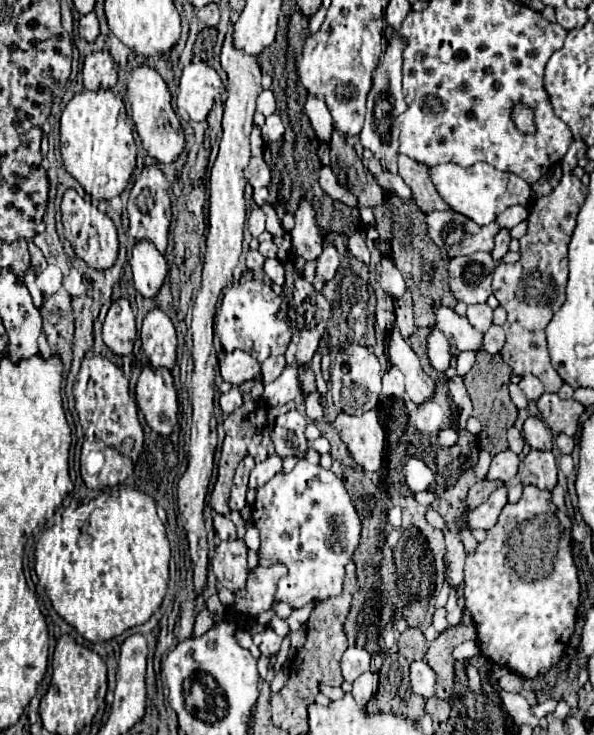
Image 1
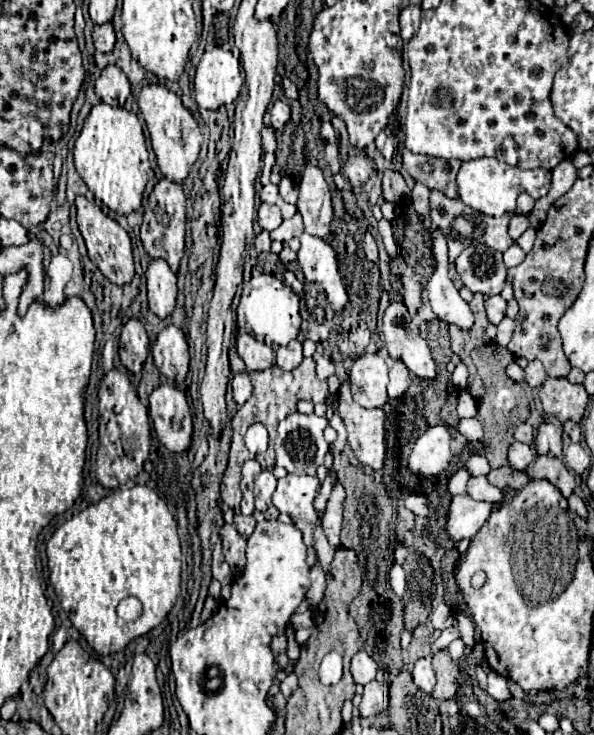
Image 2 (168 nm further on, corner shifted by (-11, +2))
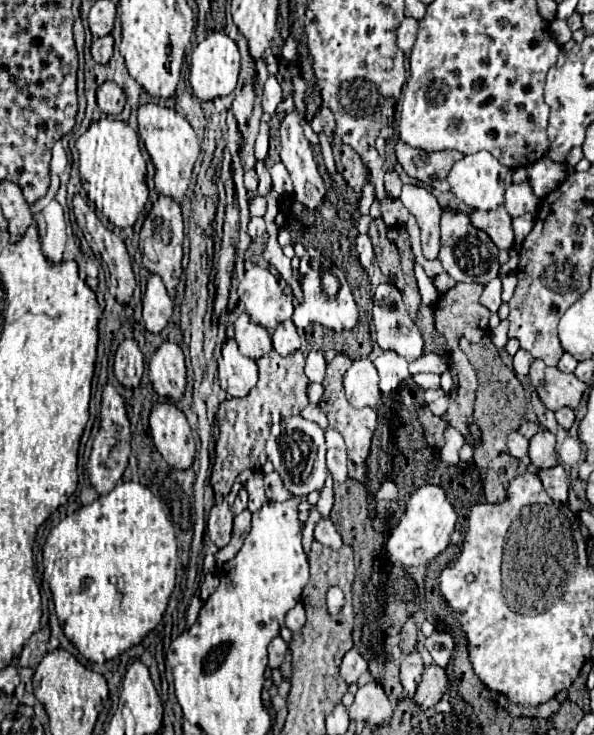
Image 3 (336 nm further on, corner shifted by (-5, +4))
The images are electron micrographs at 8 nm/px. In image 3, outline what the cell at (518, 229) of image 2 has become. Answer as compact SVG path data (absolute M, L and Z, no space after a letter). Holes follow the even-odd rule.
M528 183L510 185L510 189L506 191L504 207L512 219L520 217L522 213L536 213L538 205L540 205L540 199L530 191Z

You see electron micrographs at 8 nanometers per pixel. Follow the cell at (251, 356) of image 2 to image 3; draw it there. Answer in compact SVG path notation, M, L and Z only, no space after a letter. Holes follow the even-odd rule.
M242 313L236 321L234 321L234 339L240 347L240 353L250 357L250 359L260 359L262 355L272 351L272 339L268 335L268 331L260 325L250 323L248 315Z

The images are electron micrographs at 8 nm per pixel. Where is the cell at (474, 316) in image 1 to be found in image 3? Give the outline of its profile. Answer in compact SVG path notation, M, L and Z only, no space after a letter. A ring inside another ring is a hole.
M492 279L486 287L484 287L484 293L480 297L480 303L490 311L490 313L496 313L498 307L502 305L500 301L500 291L502 291L502 285L500 285L500 279Z

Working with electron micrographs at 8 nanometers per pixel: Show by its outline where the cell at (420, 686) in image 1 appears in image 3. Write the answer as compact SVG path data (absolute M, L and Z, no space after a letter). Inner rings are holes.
M418 651L406 655L400 663L400 679L402 679L402 687L404 687L404 693L408 697L414 695L420 679L422 679L422 671L424 671L424 665L422 665L422 657Z

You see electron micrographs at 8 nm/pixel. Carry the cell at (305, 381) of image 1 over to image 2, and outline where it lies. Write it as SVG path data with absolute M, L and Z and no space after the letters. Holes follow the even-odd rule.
M312 357L303 359L299 367L295 371L282 371L278 365L264 369L264 371L254 371L252 373L252 385L254 385L254 393L252 397L236 411L236 415L232 417L232 441L230 441L230 457L228 457L228 467L220 485L220 495L222 501L226 505L230 505L232 509L240 507L240 465L246 459L252 459L250 451L244 445L244 433L252 423L264 423L268 427L270 433L276 431L276 421L282 421L288 415L297 411L297 403L300 400L312 401L318 404L324 402L328 398L327 381L319 381L316 379L316 363Z

